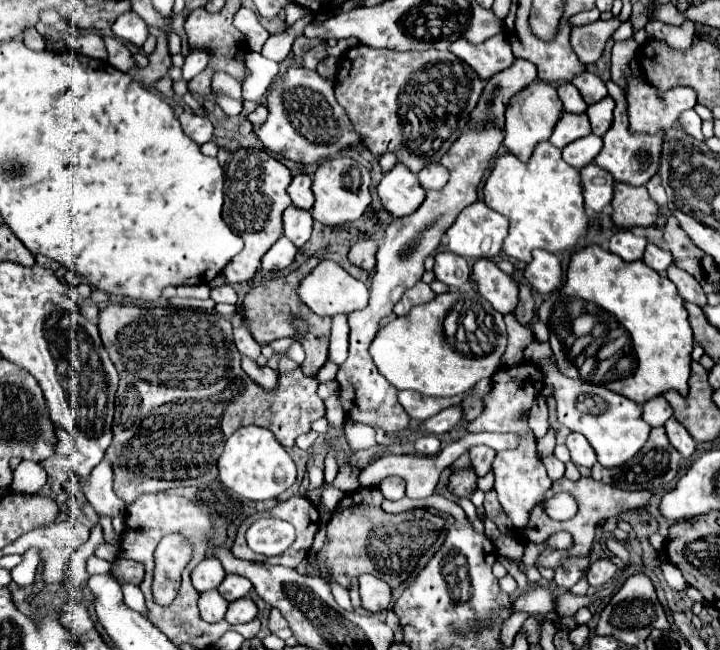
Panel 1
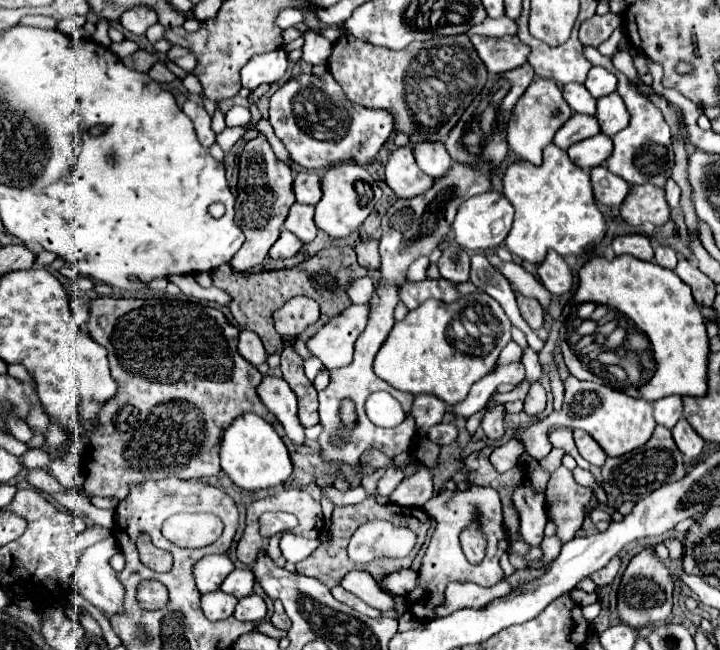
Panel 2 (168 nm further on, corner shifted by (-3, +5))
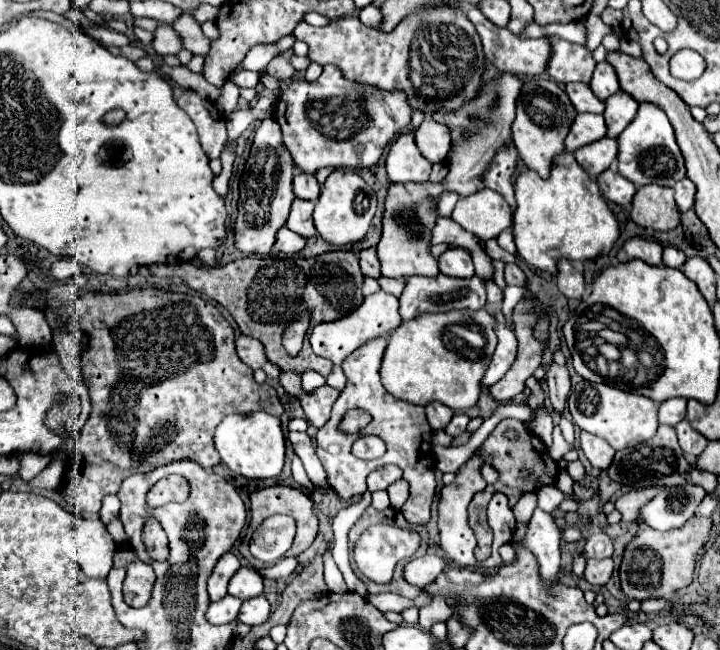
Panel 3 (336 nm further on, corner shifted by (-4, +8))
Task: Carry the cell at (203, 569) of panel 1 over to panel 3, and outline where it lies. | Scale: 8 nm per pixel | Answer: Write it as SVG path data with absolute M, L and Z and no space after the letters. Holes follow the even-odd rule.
M225 553L219 557L219 561L217 561L217 565L209 577L209 585L207 585L211 601L217 601L219 597L227 595L227 583L239 567L241 567L239 559L233 553Z

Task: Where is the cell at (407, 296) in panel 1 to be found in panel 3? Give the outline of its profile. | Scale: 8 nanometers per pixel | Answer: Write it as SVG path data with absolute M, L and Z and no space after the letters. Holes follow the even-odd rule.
M437 275L437 277L407 277L403 295L399 299L401 307L399 313L403 319L413 319L419 313L437 313L437 311L451 311L451 309L481 309L485 301L485 283L479 277L469 277L469 279L455 279L447 275Z

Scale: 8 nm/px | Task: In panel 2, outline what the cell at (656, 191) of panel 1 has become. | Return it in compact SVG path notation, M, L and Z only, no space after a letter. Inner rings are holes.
M670 178L664 186L666 190L666 202L670 204L670 208L678 208L678 202L680 202L680 186Z

